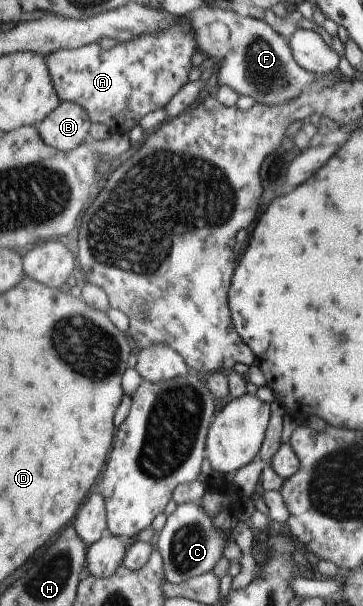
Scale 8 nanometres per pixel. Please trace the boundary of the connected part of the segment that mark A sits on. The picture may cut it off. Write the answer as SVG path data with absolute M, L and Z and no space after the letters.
M184 22L184 24L172 24L168 30L158 30L154 34L144 34L144 36L138 36L130 42L117 42L117 44L111 50L104 50L98 43L88 44L81 48L56 50L54 54L46 54L46 62L48 62L48 70L51 71L52 82L55 84L57 94L61 102L76 103L88 110L88 114L91 116L92 124L105 124L110 130L117 132L118 134L128 134L132 128L139 126L142 120L152 112L159 109L166 108L168 102L172 101L190 81L190 70L192 70L192 56L196 51L200 52L200 44L198 44L198 38L196 38L196 32L192 28L192 24Z

